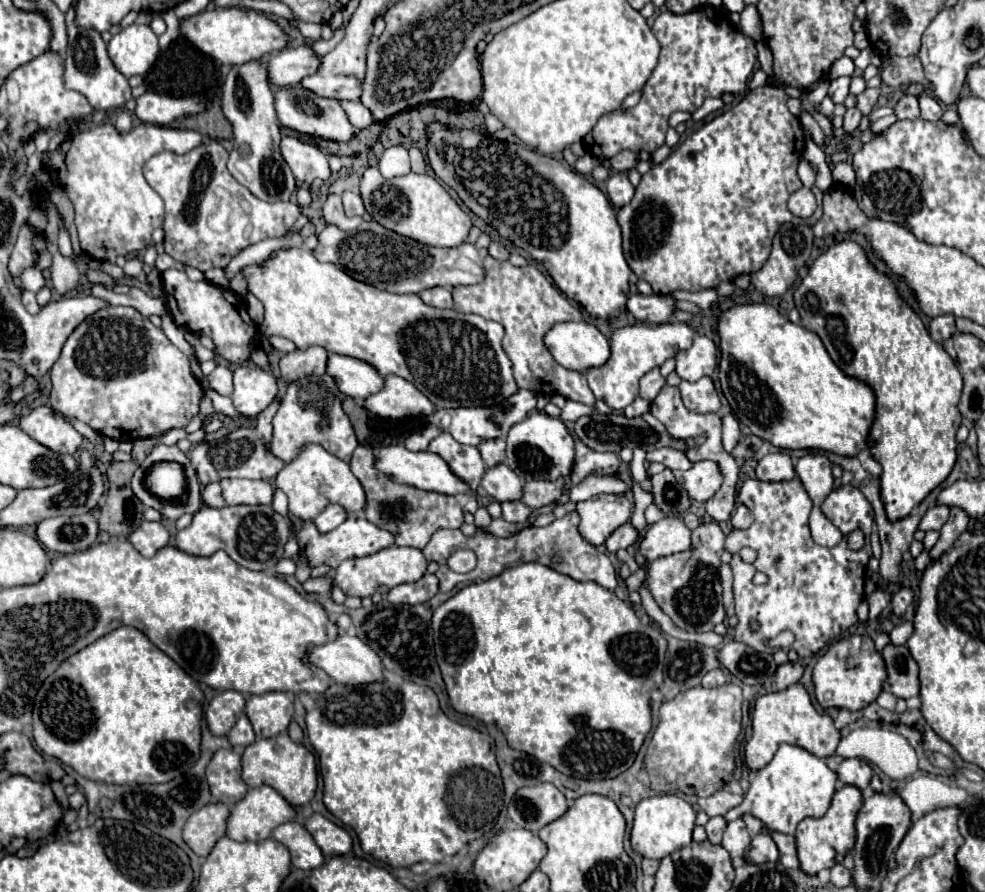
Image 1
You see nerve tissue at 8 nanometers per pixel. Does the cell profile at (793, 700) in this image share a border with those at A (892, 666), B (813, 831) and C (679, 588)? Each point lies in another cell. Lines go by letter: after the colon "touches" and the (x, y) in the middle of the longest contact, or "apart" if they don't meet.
A: apart
B: apart
C: apart

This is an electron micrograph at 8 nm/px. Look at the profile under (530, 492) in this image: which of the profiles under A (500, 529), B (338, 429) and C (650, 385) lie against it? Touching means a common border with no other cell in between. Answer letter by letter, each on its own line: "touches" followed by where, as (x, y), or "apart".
A: apart
B: apart
C: apart

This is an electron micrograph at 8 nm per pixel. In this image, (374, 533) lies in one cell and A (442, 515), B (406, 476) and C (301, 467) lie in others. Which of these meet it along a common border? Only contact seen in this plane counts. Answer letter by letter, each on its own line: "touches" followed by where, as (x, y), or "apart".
A: touches (379, 527)
B: apart
C: touches (306, 519)

